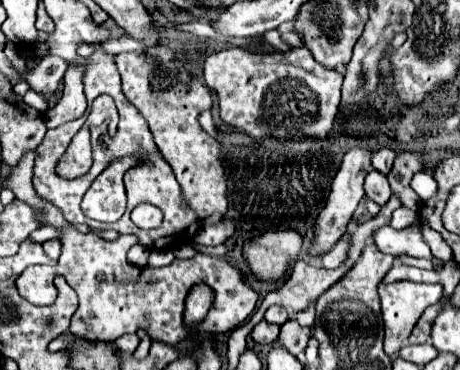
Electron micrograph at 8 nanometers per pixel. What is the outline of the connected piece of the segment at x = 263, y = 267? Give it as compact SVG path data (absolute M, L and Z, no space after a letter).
M268 231L246 241L244 255L260 281L278 283L286 277L288 265L298 257L300 247L302 235L298 231Z

